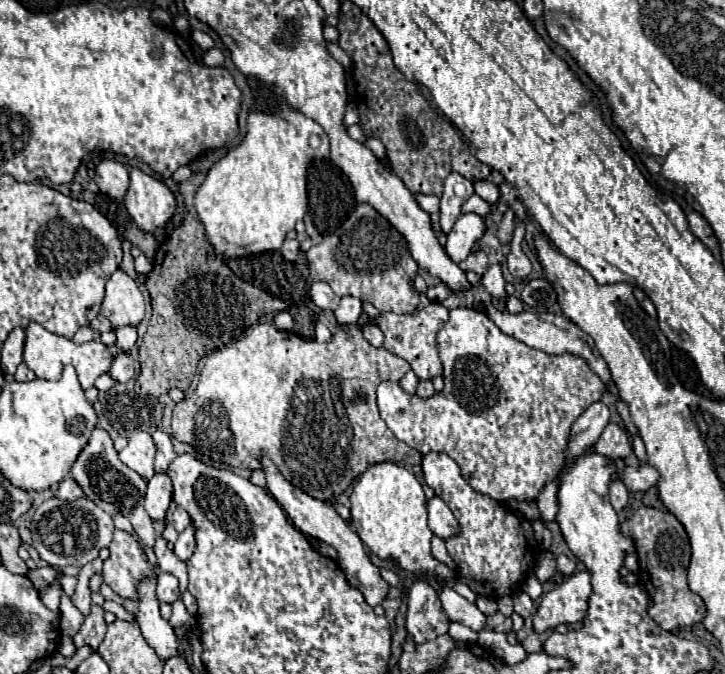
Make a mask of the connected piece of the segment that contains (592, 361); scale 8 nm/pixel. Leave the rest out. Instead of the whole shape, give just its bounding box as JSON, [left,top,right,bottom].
[481,301,611,383]

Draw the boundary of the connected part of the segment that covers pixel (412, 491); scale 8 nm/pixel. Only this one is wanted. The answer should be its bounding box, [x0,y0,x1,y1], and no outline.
[351,461,453,583]

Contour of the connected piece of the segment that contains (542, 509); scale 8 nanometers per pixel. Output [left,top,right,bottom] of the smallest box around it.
[537,479,559,523]

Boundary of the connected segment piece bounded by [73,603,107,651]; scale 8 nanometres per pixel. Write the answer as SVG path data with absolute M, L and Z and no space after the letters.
M91 605L91 613L85 617L79 633L73 637L77 649L89 645L93 651L97 651L99 643L103 641L105 637L105 631L107 631L107 625L105 625L105 619L103 619L103 607L101 605Z

